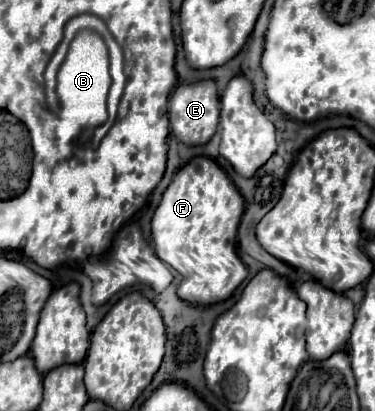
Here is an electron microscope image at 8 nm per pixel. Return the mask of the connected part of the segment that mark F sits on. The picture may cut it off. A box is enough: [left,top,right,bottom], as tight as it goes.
[151,158,247,306]

